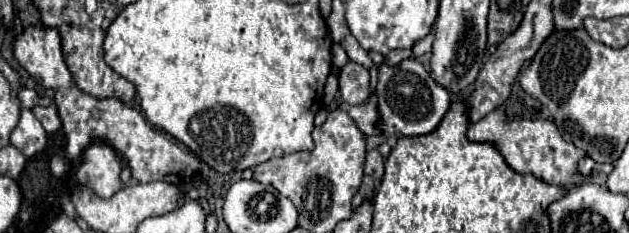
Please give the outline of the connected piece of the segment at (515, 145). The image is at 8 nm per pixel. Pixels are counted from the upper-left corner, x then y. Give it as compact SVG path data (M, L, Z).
M496 109L490 115L482 117L478 123L468 127L468 139L474 143L492 143L504 157L504 161L516 173L532 173L544 183L560 185L564 189L572 185L580 185L586 177L580 173L578 163L586 157L586 153L574 143L566 143L562 135L558 135L556 125L550 119L524 119L524 117L508 117L504 109Z

